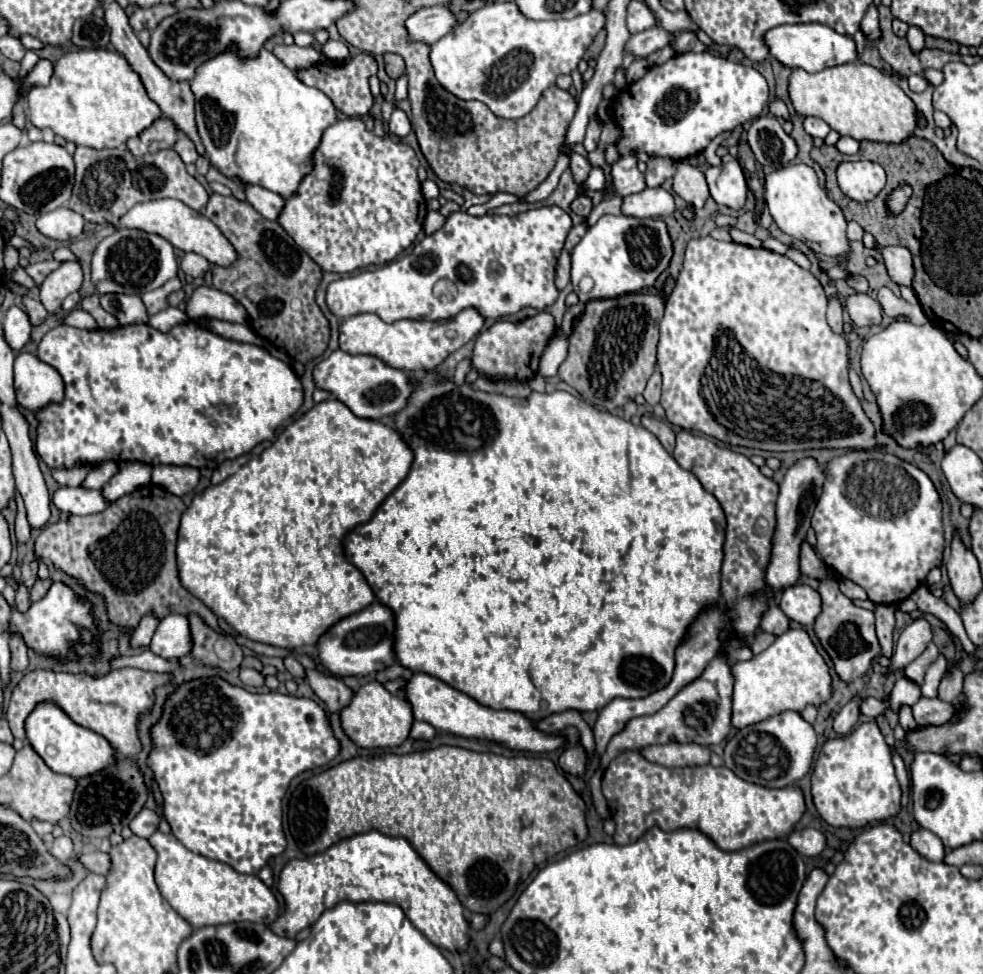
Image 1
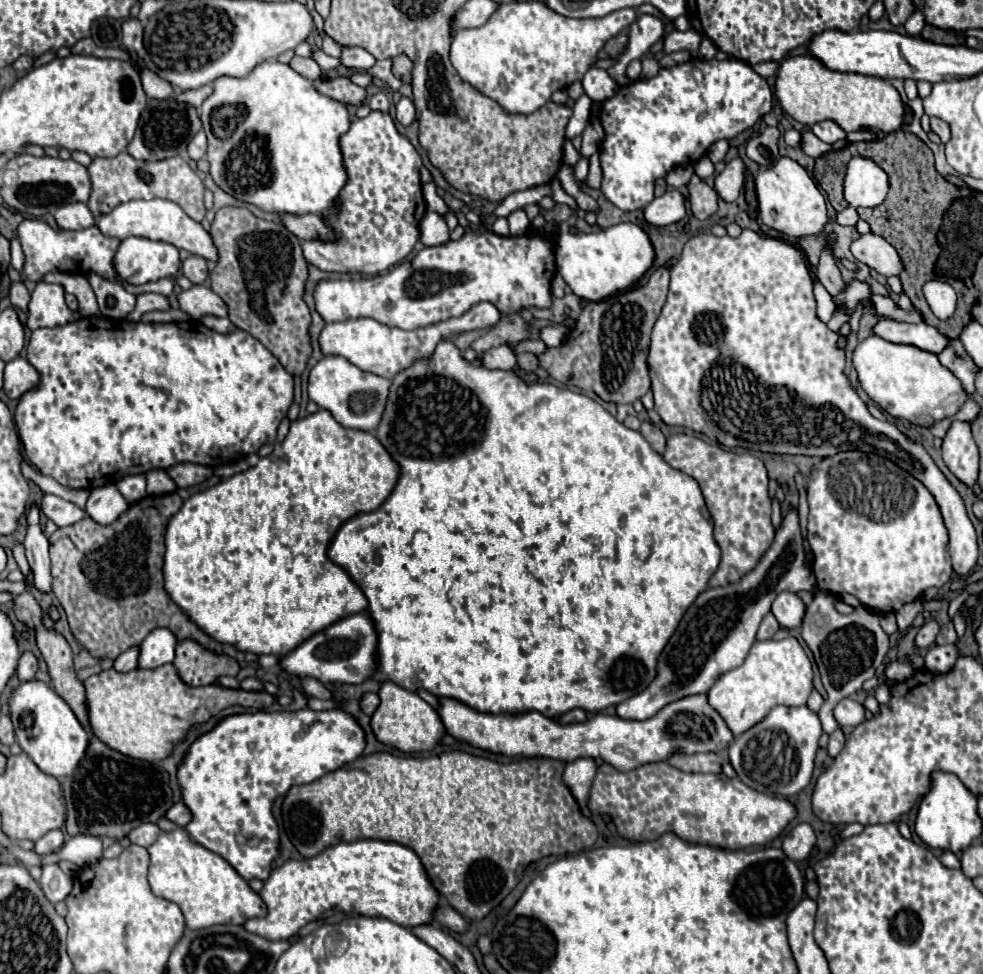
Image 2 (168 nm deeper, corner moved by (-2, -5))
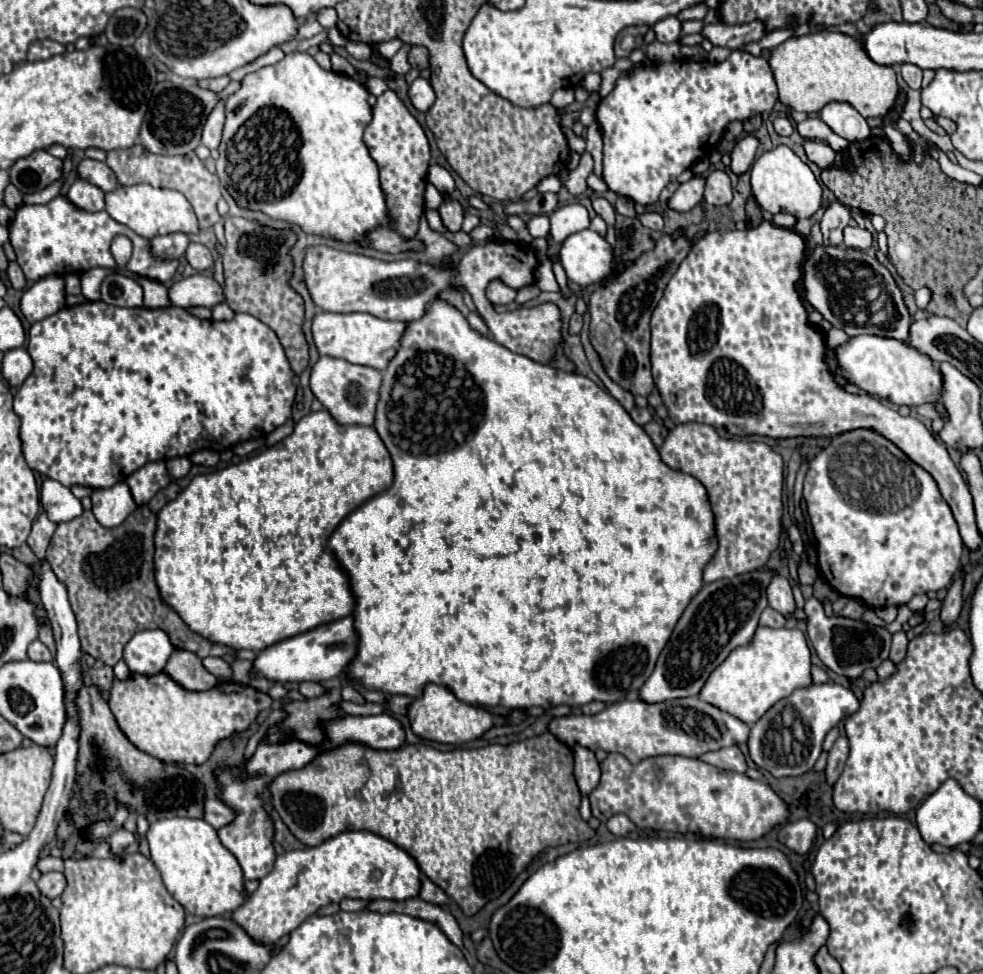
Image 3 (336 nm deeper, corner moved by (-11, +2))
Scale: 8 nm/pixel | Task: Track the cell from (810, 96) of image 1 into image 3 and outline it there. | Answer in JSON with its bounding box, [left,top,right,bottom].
[769,29,899,117]

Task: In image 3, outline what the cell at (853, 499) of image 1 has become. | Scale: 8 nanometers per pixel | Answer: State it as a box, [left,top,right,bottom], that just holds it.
[803,429,963,609]

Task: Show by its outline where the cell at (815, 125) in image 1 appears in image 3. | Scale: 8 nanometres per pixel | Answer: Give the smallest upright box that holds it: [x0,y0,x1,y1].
[821,101,871,143]

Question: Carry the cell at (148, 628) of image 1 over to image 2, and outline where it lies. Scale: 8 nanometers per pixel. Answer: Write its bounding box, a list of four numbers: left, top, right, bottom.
[114,646,140,672]

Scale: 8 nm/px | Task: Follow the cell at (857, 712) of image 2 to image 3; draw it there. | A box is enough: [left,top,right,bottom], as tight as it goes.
[747,683,859,777]

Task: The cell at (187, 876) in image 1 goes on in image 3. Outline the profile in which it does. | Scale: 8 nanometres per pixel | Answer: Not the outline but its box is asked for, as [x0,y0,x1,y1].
[147,819,243,917]

